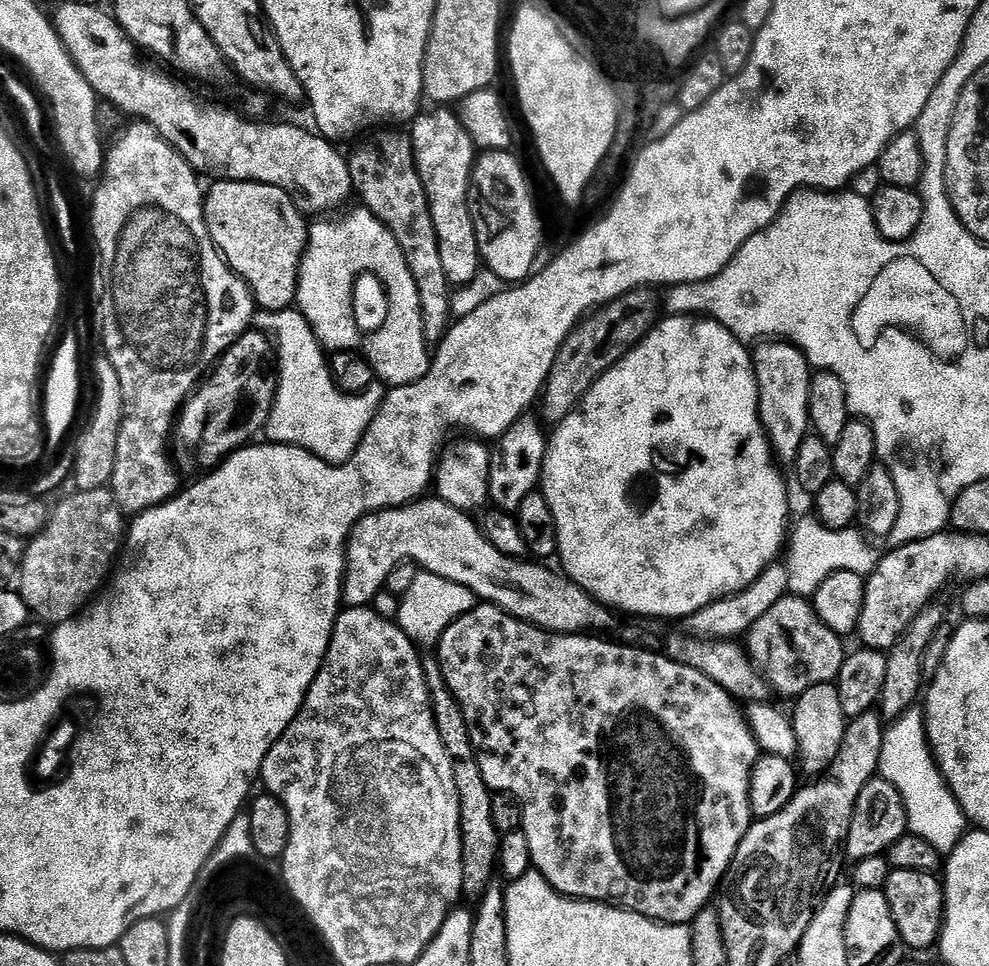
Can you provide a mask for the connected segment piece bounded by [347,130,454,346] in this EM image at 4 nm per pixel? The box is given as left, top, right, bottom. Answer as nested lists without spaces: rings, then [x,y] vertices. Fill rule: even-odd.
[[[380,130],[369,135],[365,144],[360,144],[347,157],[348,169],[355,195],[360,196],[359,203],[369,208],[373,214],[398,238],[398,246],[406,254],[406,266],[410,266],[410,274],[414,274],[414,286],[418,286],[418,302],[422,310],[424,323],[424,338],[429,345],[439,345],[444,339],[444,333],[450,327],[448,311],[452,308],[453,285],[446,278],[446,269],[442,266],[442,253],[438,250],[438,234],[434,230],[434,218],[430,218],[430,206],[426,198],[426,190],[422,186],[422,178],[418,174],[418,166],[412,149],[412,137],[400,130]]]

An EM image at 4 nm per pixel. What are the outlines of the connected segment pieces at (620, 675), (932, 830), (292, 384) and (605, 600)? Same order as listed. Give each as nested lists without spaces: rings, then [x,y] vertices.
[[[487,602],[477,603],[476,607],[471,608],[466,615],[458,617],[445,630],[438,645],[438,659],[442,674],[446,678],[446,686],[454,694],[458,706],[462,706],[462,714],[466,718],[466,726],[470,726],[470,738],[476,751],[478,766],[482,766],[482,778],[486,778],[486,786],[492,789],[493,793],[508,792],[520,801],[520,807],[524,809],[522,830],[526,834],[526,842],[530,842],[532,867],[535,871],[543,874],[546,882],[554,891],[560,893],[561,896],[570,896],[574,900],[596,900],[600,904],[610,904],[614,908],[624,908],[628,912],[637,912],[646,918],[655,920],[657,924],[691,925],[692,919],[703,908],[707,908],[713,903],[724,877],[728,875],[728,868],[732,865],[732,860],[736,856],[736,851],[742,842],[742,838],[754,823],[752,807],[750,806],[750,778],[752,777],[754,766],[760,761],[762,755],[760,744],[752,732],[745,709],[741,707],[736,697],[726,690],[722,690],[722,686],[718,686],[718,682],[706,678],[706,674],[698,674],[698,670],[674,662],[667,654],[660,653],[659,656],[658,653],[647,652],[644,648],[631,648],[628,644],[611,644],[608,640],[595,640],[592,634],[557,634],[555,632],[547,632],[546,629],[537,628],[534,624],[528,624],[525,620],[511,616],[509,612],[504,612],[502,609],[497,608],[495,604]]]
[[[912,707],[909,712],[887,725],[878,776],[890,782],[894,790],[898,790],[906,806],[908,832],[918,838],[926,838],[934,850],[951,854],[965,836],[970,821],[960,809],[960,803],[954,798],[936,764],[932,745],[928,742],[928,729],[924,727],[924,713],[919,707]]]
[[[295,307],[281,312],[257,311],[254,324],[261,332],[274,337],[274,347],[278,353],[278,383],[276,401],[266,425],[266,436],[274,444],[292,444],[295,448],[306,450],[328,464],[344,464],[356,453],[356,447],[362,442],[374,414],[380,409],[385,398],[383,383],[373,382],[364,392],[349,394],[340,391],[332,381],[332,369],[326,349],[320,345],[310,322]]]
[[[672,314],[667,318],[661,319],[656,327],[640,343],[634,345],[610,371],[602,374],[602,378],[598,378],[598,382],[594,382],[594,386],[590,386],[590,390],[582,398],[579,406],[564,421],[555,425],[553,432],[556,433],[551,433],[546,458],[544,459],[542,491],[546,502],[550,502],[550,510],[554,510],[554,526],[558,530],[556,551],[558,561],[560,560],[561,564],[559,567],[562,569],[563,575],[575,582],[593,600],[607,606],[609,609],[621,608],[622,611],[633,612],[636,616],[685,616],[685,618],[691,618],[695,616],[698,610],[710,606],[715,600],[722,600],[725,596],[733,596],[742,590],[746,590],[767,568],[771,568],[773,564],[781,559],[786,548],[786,537],[790,532],[790,520],[788,524],[788,484],[784,481],[783,474],[776,469],[777,461],[774,459],[772,442],[768,433],[764,431],[764,424],[760,420],[760,391],[756,385],[756,371],[752,365],[752,354],[746,347],[745,341],[740,340],[733,332],[726,330],[717,320],[711,318],[693,318],[688,314]]]

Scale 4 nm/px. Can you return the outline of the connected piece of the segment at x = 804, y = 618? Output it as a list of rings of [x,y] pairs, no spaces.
[[[782,597],[746,633],[746,650],[773,689],[784,696],[801,696],[810,686],[831,684],[842,670],[845,641],[822,622],[815,607],[805,597]]]

